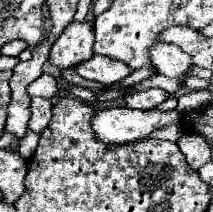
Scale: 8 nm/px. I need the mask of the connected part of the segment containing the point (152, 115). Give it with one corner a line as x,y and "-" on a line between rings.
115,107
115,109
101,109
93,115
91,125
97,133
97,139
105,143
131,143
149,137
153,131
163,129
171,123
179,123
181,113
173,111
159,111
159,109
129,109
129,107

